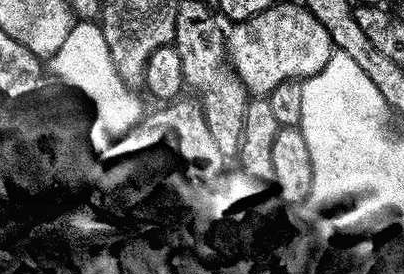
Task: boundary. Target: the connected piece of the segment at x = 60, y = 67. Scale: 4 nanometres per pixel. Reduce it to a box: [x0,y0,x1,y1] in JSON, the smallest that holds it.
[49,21,145,137]

